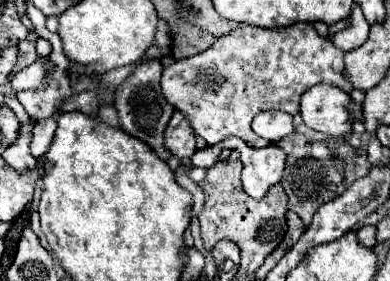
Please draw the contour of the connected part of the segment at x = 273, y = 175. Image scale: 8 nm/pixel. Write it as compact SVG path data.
M230 136L219 143L225 148L235 148L241 154L243 162L243 188L253 198L263 198L267 190L281 182L285 170L285 152L269 144L262 148L247 146L246 142L237 136Z

